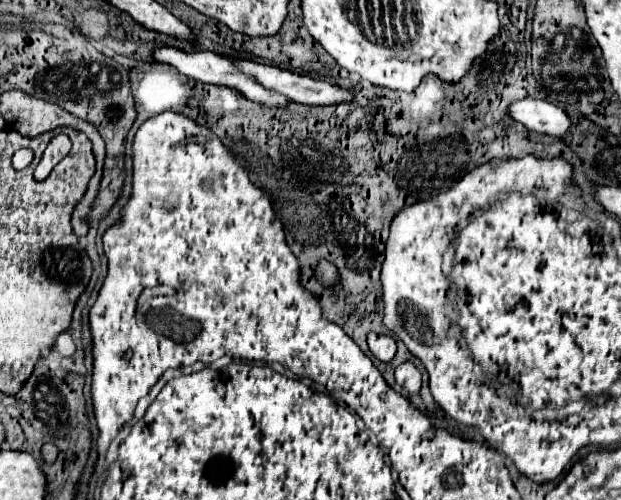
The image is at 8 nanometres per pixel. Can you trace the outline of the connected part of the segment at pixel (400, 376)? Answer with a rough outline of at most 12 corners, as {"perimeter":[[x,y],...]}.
{"perimeter":[[411,361],[395,369],[395,379],[405,393],[417,393],[421,373]]}

